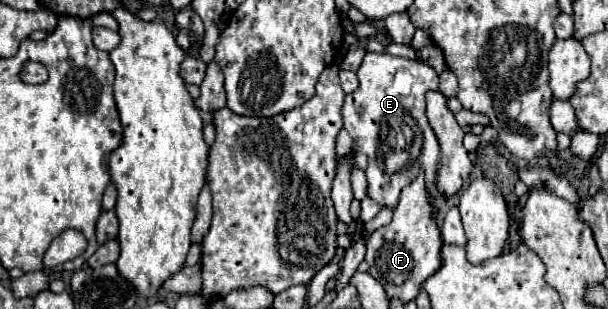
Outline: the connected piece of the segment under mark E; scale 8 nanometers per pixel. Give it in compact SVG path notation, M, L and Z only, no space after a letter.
M366 53L358 75L360 87L344 99L344 127L354 139L352 151L368 157L368 197L380 207L396 209L400 191L414 181L420 171L426 173L428 191L434 191L436 185L440 145L424 115L424 95L428 91L438 91L438 75L422 61L410 61L388 53Z

